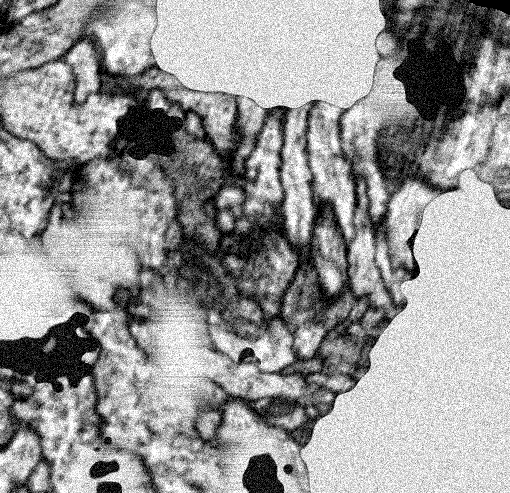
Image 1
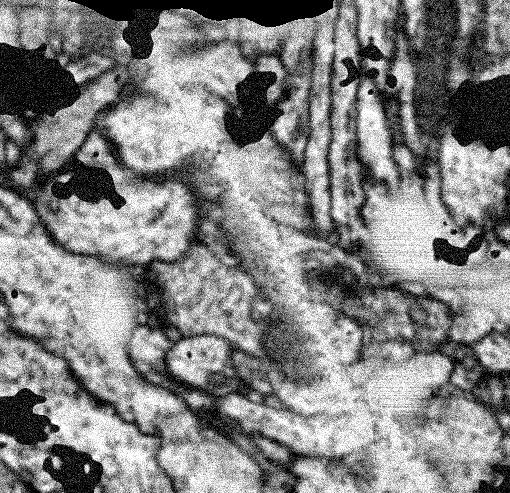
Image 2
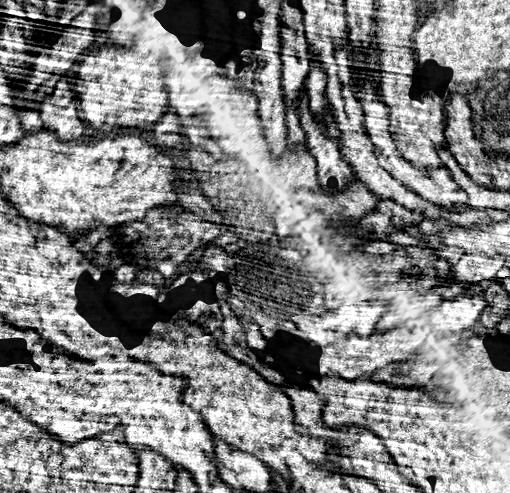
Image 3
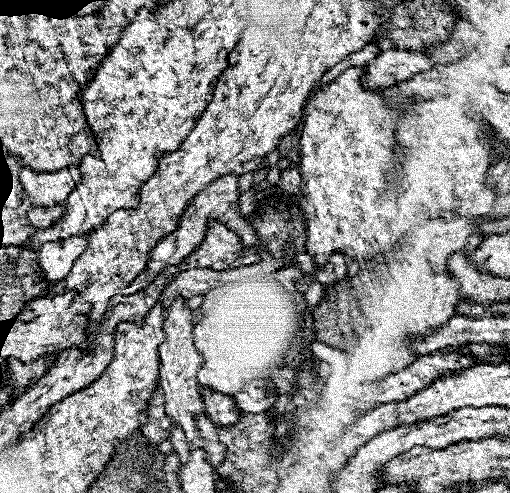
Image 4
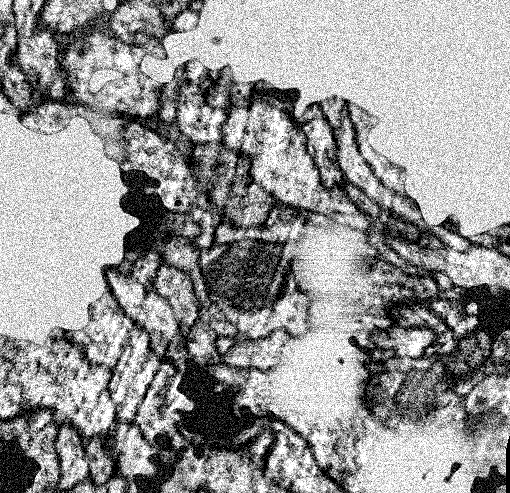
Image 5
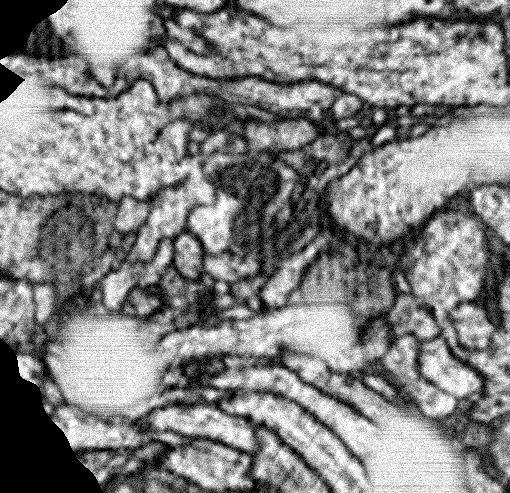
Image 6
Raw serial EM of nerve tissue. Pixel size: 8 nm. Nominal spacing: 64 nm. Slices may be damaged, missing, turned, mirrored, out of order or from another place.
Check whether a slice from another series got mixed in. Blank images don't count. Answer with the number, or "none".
none

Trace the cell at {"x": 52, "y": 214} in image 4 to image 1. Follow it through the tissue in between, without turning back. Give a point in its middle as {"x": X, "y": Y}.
{"x": 39, "y": 484}

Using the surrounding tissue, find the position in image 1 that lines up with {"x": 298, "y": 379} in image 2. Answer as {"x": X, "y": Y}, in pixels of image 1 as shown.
{"x": 239, "y": 333}

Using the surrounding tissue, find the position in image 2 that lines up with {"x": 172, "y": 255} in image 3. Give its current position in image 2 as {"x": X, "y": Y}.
{"x": 194, "y": 311}

